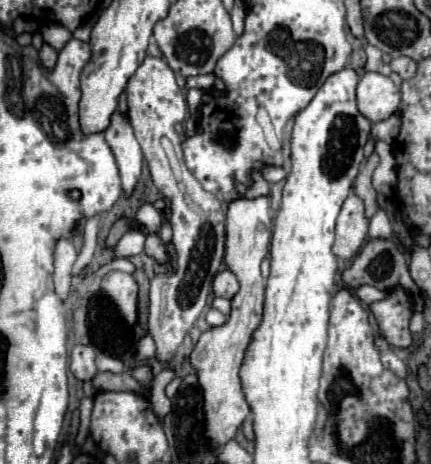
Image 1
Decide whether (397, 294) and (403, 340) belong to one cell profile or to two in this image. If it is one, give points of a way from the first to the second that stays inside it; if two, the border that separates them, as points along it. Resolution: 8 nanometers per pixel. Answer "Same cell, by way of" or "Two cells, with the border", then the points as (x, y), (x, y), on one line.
Same cell, by way of (388, 309), (393, 316), (391, 336), (402, 343)

